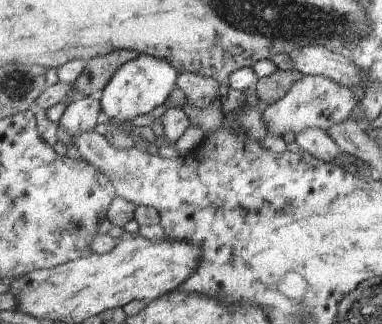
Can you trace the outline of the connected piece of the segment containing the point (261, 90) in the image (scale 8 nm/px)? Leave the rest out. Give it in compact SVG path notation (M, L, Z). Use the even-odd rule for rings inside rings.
M291 68L290 70L278 70L271 76L261 78L254 86L256 96L268 105L280 101L305 75Z

